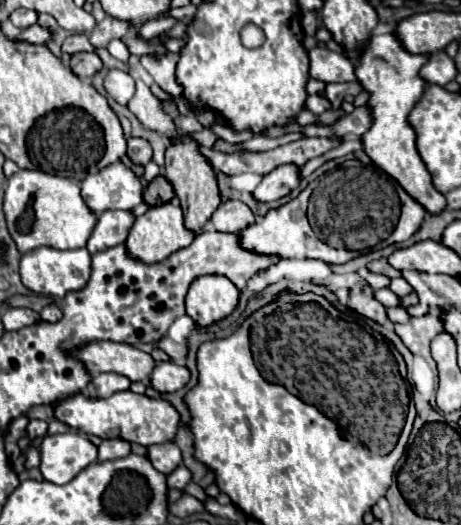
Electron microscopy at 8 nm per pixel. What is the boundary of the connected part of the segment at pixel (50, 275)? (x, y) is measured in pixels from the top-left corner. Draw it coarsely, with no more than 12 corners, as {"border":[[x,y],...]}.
{"border":[[36,248],[20,262],[28,290],[64,298],[88,284],[90,252]]}

